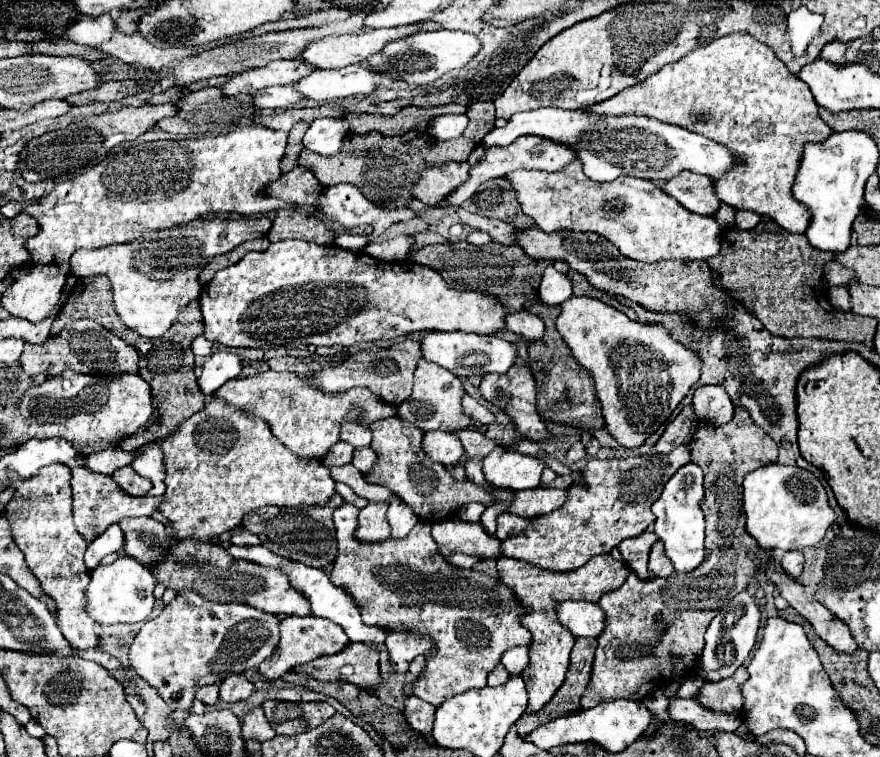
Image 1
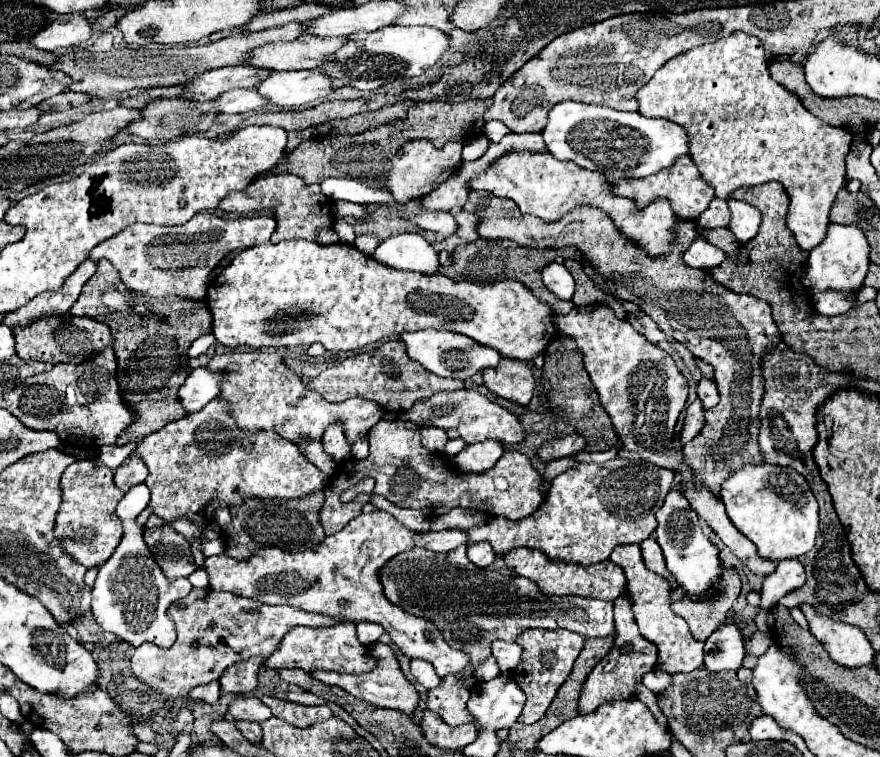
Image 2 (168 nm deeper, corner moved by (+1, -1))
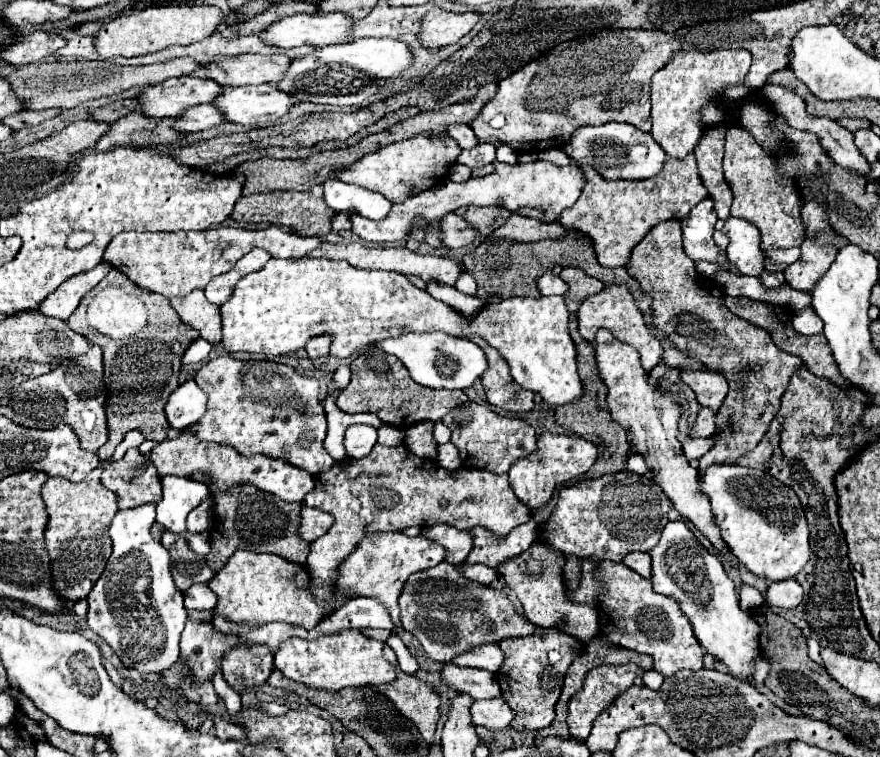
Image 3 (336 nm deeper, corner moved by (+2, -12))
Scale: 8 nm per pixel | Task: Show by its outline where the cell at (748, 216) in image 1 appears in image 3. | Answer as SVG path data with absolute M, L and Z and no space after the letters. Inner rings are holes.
M730 217L726 219L726 225L722 231L730 239L730 245L726 249L730 263L734 263L744 275L760 277L760 273L764 271L764 257L760 251L758 229L746 219Z

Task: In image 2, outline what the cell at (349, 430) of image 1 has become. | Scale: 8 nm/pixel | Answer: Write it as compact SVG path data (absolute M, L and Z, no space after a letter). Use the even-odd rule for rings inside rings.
M263 350L263 352L227 352L213 356L207 364L211 372L225 372L221 380L221 398L229 402L229 412L235 418L235 424L245 432L273 430L283 438L303 450L303 456L328 476L336 472L337 464L332 461L322 446L323 432L331 422L343 422L347 428L347 440L355 442L359 438L367 438L371 426L375 426L385 410L375 406L375 402L367 402L363 398L351 398L343 404L331 404L323 400L323 396L303 382L303 376L295 374L279 352Z

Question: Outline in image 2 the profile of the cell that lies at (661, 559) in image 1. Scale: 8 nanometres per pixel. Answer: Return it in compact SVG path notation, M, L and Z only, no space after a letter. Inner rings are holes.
M649 536L649 538L643 540L639 546L641 546L641 554L643 554L643 562L645 562L645 566L647 566L651 572L661 574L663 578L669 578L669 582L673 582L671 574L667 574L665 560L663 560L663 554L661 554L661 548L659 548L655 536Z

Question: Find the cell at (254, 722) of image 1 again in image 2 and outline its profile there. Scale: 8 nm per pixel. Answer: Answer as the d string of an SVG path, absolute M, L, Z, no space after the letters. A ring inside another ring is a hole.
M239 696L235 698L227 712L231 714L233 720L251 720L251 722L263 722L271 718L271 710L259 702L259 698L249 698L249 696Z

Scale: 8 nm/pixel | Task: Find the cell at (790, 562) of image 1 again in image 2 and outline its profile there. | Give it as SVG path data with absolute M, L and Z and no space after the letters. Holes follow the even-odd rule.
M799 560L791 562L779 562L775 572L765 576L761 586L761 608L769 610L773 608L785 594L801 588L805 584L807 576L803 570L803 564Z

